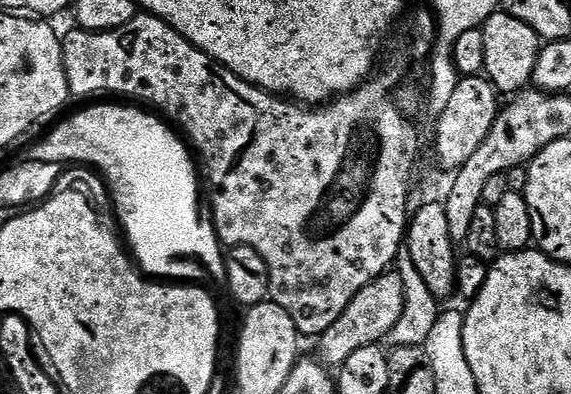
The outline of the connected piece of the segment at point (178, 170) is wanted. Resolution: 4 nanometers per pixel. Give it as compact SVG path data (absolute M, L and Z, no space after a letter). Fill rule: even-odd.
M91 105L73 114L68 121L61 122L44 141L37 142L29 157L32 161L44 161L47 165L62 166L63 161L96 165L111 180L115 205L123 220L122 232L125 237L127 232L126 240L129 245L131 240L134 260L141 266L142 272L159 279L191 279L200 265L198 260L191 259L191 249L195 249L195 208L201 205L199 177L195 174L192 154L184 138L174 128L171 129L166 129L158 116L142 113L139 109L126 109L123 105ZM143 125L151 125L151 133L155 133L155 137L151 137L151 149L143 145ZM179 253L183 253L187 259L183 260Z

